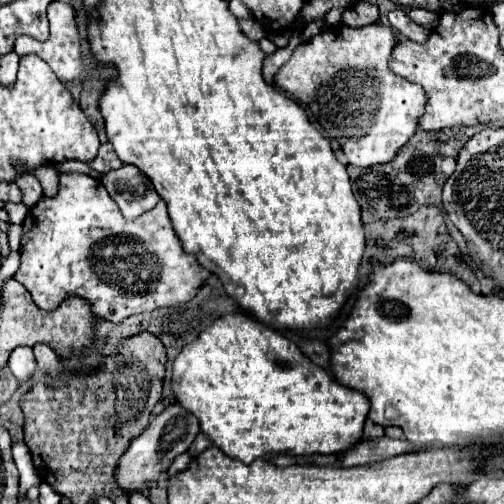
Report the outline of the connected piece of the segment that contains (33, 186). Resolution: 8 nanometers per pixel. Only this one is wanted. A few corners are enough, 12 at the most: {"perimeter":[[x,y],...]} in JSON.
{"perimeter":[[34,174],[16,180],[24,194],[22,204],[32,206],[44,196]]}

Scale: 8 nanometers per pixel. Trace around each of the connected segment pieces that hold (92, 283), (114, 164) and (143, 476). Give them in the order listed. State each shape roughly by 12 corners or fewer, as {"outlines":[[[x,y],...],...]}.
{"outlines":[[[60,174],[22,228],[14,276],[44,310],[188,302],[210,272],[164,200],[136,220]],[[102,144],[96,160],[90,160],[100,174],[120,168],[112,144]],[[168,406],[120,456],[122,494],[146,494],[200,432]]]}

